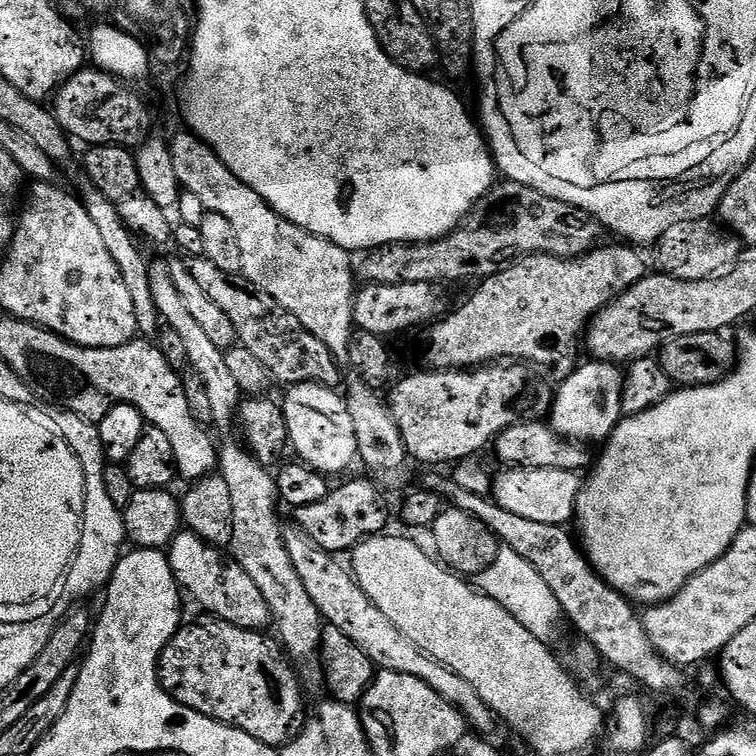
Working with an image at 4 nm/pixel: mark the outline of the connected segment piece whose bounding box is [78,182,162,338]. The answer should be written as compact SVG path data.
M84 182L78 192L84 201L86 214L90 214L94 226L98 226L99 232L102 233L102 242L105 243L110 258L114 258L114 262L118 262L118 270L122 270L122 282L126 282L126 291L130 293L130 299L134 302L134 318L138 318L139 335L144 338L155 337L162 328L162 321L151 293L149 257L144 257L143 250L136 245L137 237L119 216L118 210L102 190L96 188L91 182Z

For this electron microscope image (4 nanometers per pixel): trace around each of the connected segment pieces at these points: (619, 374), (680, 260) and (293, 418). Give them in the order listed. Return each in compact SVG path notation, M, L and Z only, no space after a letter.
M589 359L587 363L581 363L575 372L559 381L560 388L558 384L552 400L550 423L552 429L565 440L593 446L592 444L599 445L607 441L624 416L622 410L624 372L606 360Z
M695 219L694 222L678 222L675 226L670 226L666 234L658 241L656 250L658 250L658 262L662 266L661 271L672 276L676 280L682 281L702 281L709 280L712 277L727 271L736 261L739 260L742 251L741 241L727 229L724 229L719 223L714 224L713 219Z
M293 384L287 389L288 392L282 399L282 407L285 416L285 424L288 427L288 438L291 444L291 447L296 447L296 452L301 461L307 464L308 467L313 468L315 472L322 472L325 476L332 478L335 477L335 472L344 472L348 467L353 463L354 465L358 460L358 438L354 438L354 421L350 419L350 410L348 409L348 401L343 395L339 396L339 391L336 388L328 388L325 384Z

